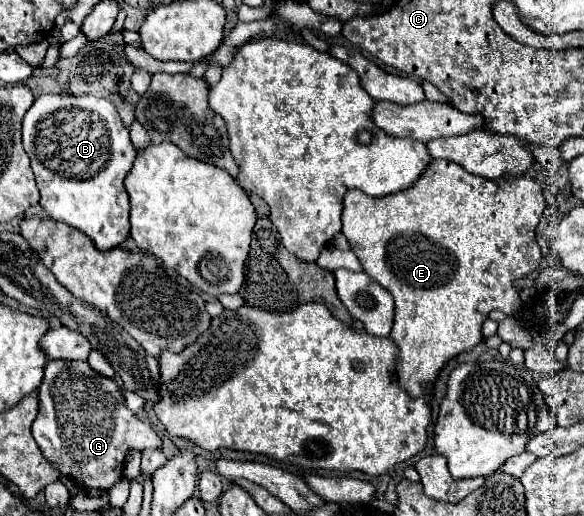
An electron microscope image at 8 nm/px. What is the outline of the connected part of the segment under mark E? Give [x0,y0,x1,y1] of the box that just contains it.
[342,161,544,395]

